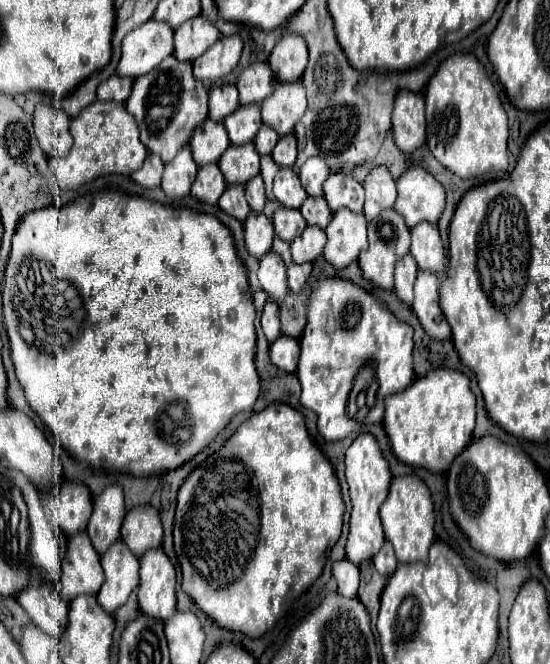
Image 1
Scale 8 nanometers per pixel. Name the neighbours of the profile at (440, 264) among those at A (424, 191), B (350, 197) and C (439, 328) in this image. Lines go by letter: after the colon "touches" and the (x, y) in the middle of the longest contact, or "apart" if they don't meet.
A: touches (424, 221)
B: apart
C: touches (431, 272)

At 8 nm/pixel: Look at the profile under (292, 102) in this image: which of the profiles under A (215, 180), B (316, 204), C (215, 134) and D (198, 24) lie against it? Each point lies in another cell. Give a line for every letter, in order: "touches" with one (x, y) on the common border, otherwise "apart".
A: apart
B: apart
C: apart
D: apart

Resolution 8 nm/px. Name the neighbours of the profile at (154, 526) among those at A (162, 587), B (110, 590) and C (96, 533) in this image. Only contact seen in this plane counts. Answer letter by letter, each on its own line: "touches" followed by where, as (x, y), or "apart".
A: touches (149, 549)
B: touches (129, 548)
C: touches (121, 523)

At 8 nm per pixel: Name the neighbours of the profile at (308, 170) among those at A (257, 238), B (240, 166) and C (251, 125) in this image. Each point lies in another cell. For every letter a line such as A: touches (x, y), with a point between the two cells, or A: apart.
A: apart
B: apart
C: apart

